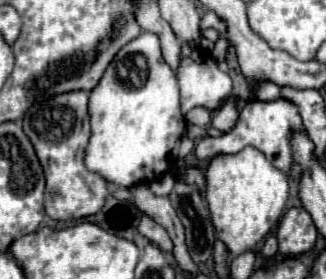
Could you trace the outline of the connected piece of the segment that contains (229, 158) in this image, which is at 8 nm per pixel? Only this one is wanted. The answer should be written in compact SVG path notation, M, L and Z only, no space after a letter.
M244 147L234 155L216 155L206 167L206 201L218 239L226 245L230 257L254 249L270 233L284 213L290 185L286 173L276 169L262 151Z

